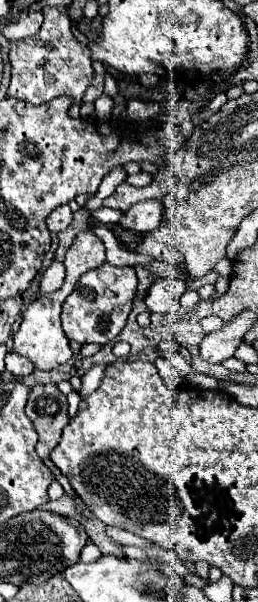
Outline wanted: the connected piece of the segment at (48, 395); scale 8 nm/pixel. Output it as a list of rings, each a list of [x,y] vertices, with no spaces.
[[[37,384],[29,392],[25,412],[39,434],[37,454],[41,458],[47,458],[59,442],[61,430],[69,422],[67,398],[59,392],[55,384]]]

